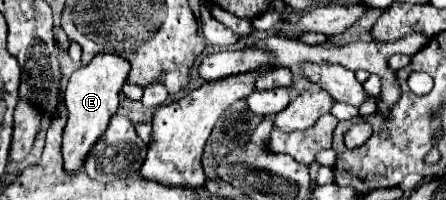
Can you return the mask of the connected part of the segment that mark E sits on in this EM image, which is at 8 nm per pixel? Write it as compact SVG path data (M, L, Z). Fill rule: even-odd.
M114 54L96 56L92 64L78 68L70 76L64 92L64 102L68 108L68 122L64 126L64 142L62 142L66 172L74 174L82 170L92 146L106 132L110 118L118 112L118 92L126 84L126 76L128 76L128 62L120 60L120 56L114 56Z

